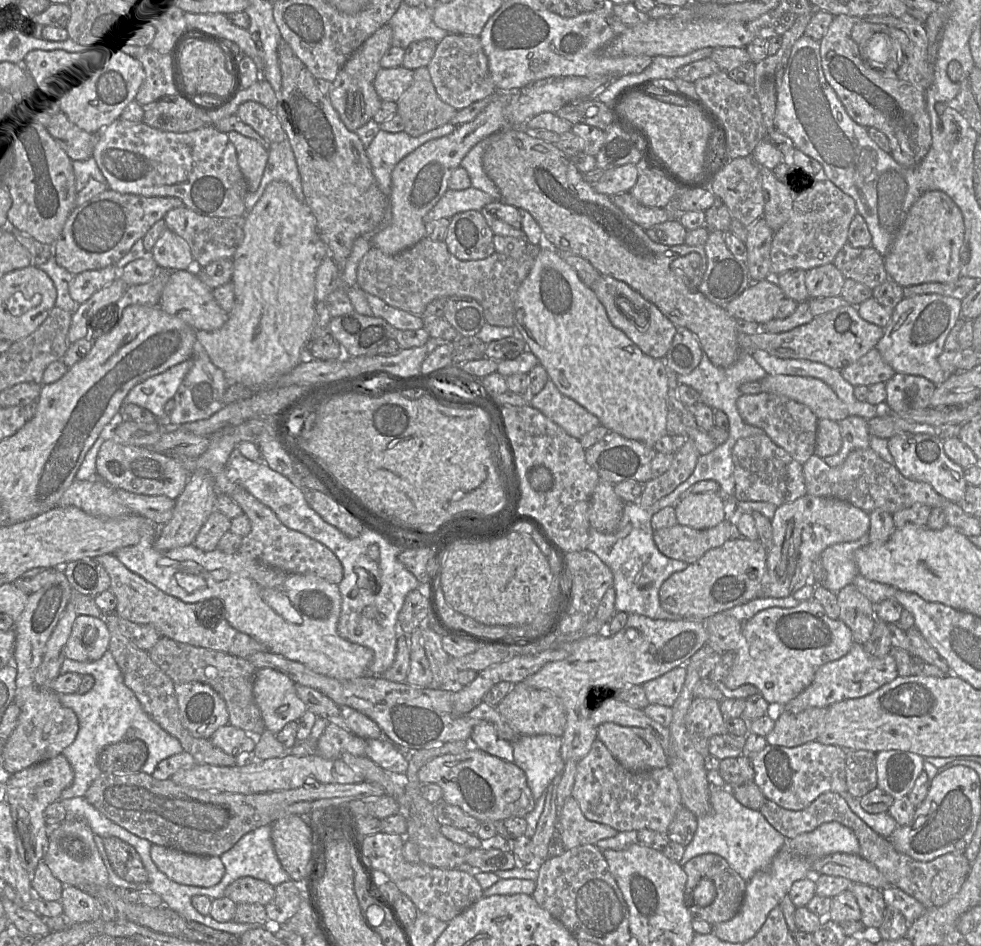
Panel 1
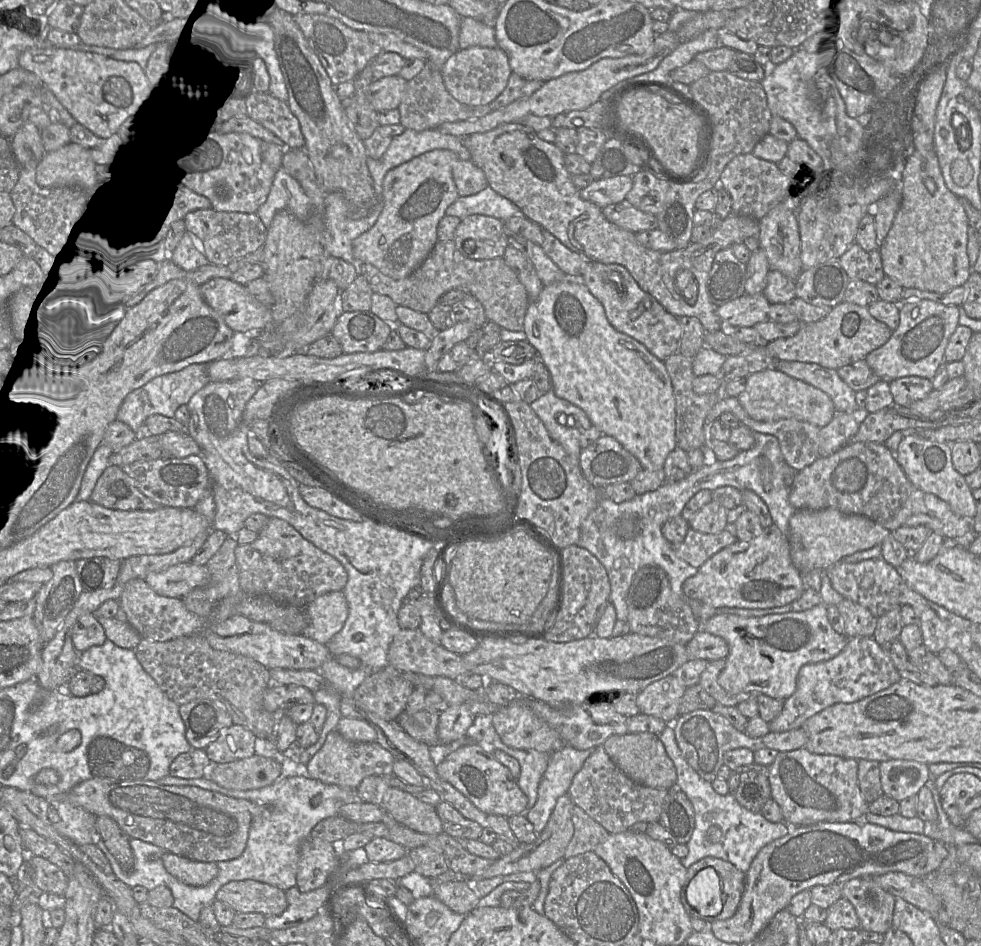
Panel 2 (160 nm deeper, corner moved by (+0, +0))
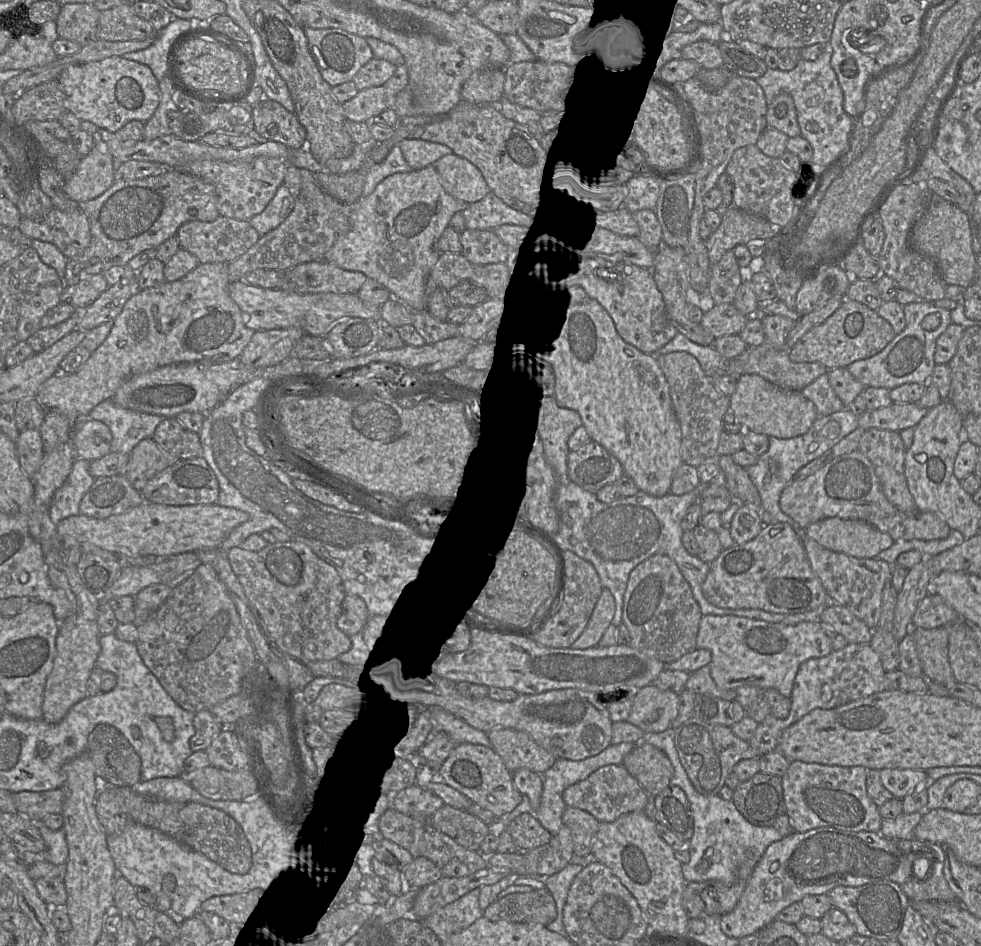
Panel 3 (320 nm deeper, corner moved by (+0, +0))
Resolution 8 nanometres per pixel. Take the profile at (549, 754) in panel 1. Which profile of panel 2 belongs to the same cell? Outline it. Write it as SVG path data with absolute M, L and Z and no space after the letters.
M501 741L501 743L502 743L502 744L503 744L503 745L504 745L504 746L506 746L506 753L507 753L507 754L508 754L508 755L510 755L510 756L512 756L512 757L514 757L514 758L515 758L515 759L516 759L516 760L517 760L517 761L518 761L518 762L519 762L519 764L520 764L520 768L521 768L521 770L520 770L520 775L519 775L519 778L518 778L518 780L517 780L517 782L518 782L518 786L519 786L519 787L520 787L520 789L521 789L521 790L522 790L522 791L523 791L523 792L524 792L524 793L525 793L525 795L526 795L526 796L527 796L527 798L528 798L528 804L527 804L527 809L528 809L528 810L529 810L529 809L531 809L531 808L532 808L532 807L533 807L533 806L534 806L534 805L535 805L535 803L536 803L536 801L537 801L537 799L538 799L538 788L539 788L539 785L540 785L540 782L541 782L541 780L542 780L542 777L543 777L543 775L544 775L544 773L545 773L545 771L546 771L546 769L547 769L547 767L548 767L548 763L549 763L549 759L550 759L550 757L551 757L551 753L544 753L544 752L539 752L539 751L536 751L536 750L519 750L519 749L515 749L515 748L511 748L511 747L509 747L509 746L507 746L507 745L505 745L505 744L504 744L504 743L503 743L503 742L502 742L502 741Z

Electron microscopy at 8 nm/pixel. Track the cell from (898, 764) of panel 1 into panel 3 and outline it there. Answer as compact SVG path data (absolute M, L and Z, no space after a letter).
M881 769L880 779L884 787L897 799L914 793L931 782L926 771L914 769Z

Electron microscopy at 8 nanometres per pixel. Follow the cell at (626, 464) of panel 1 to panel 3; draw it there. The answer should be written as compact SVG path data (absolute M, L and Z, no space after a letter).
M594 441L570 451L567 465L570 480L589 492L597 492L625 474L618 459Z

